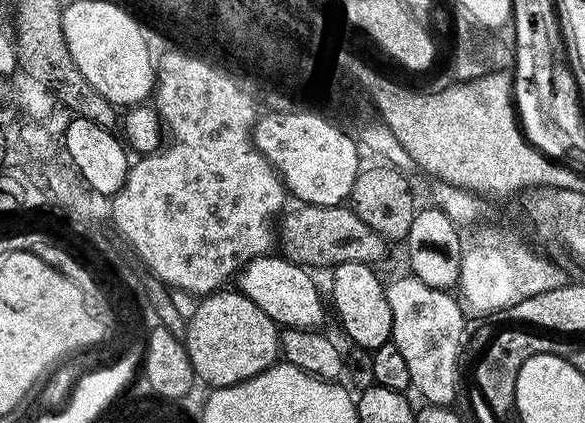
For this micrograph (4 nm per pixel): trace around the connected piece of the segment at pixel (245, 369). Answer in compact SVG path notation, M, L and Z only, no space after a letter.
M232 291L206 294L203 301L186 318L185 344L196 378L207 387L223 389L264 373L280 360L280 326L276 325L253 299Z

